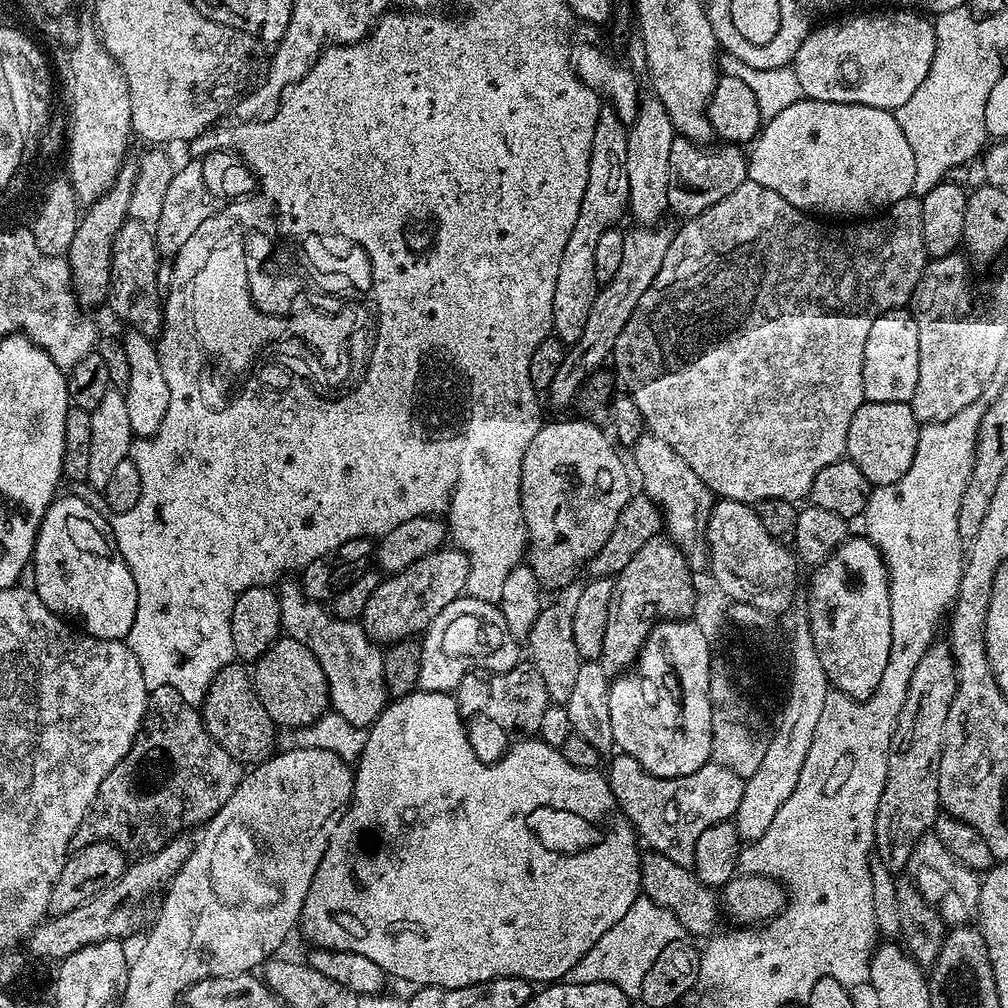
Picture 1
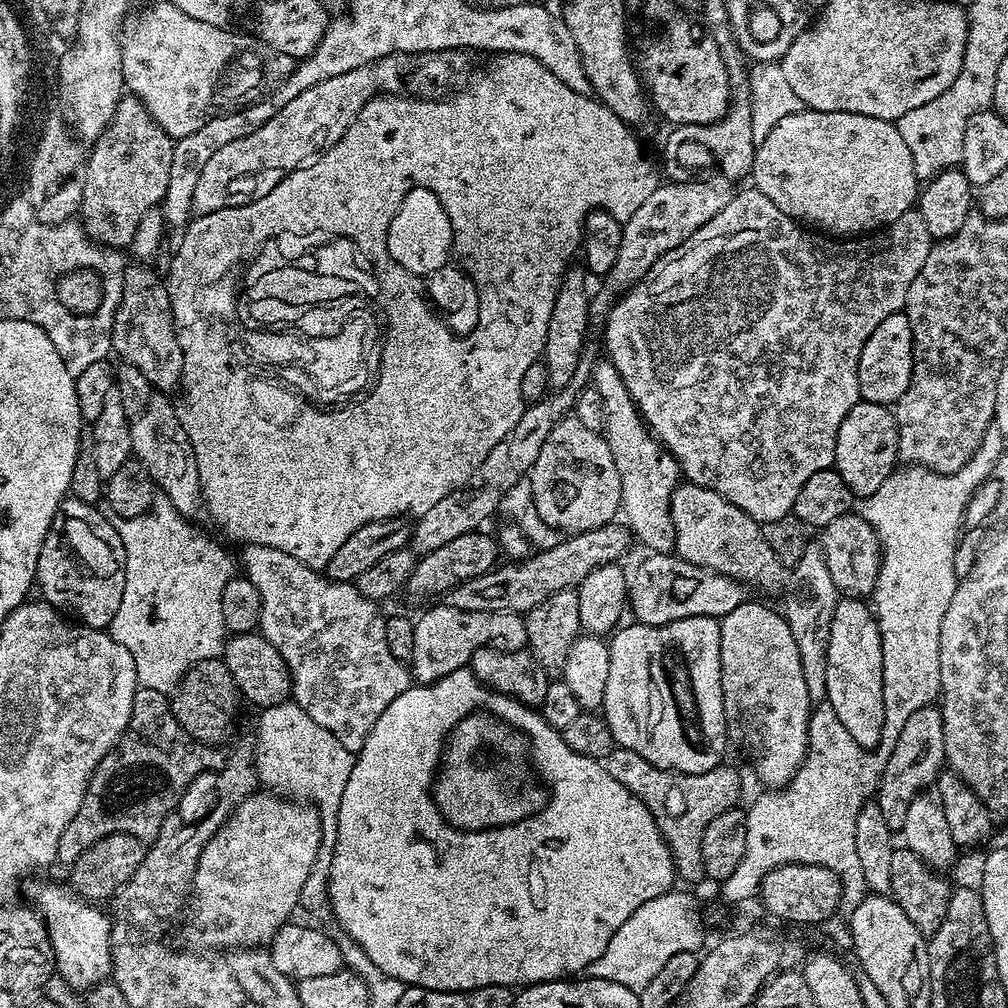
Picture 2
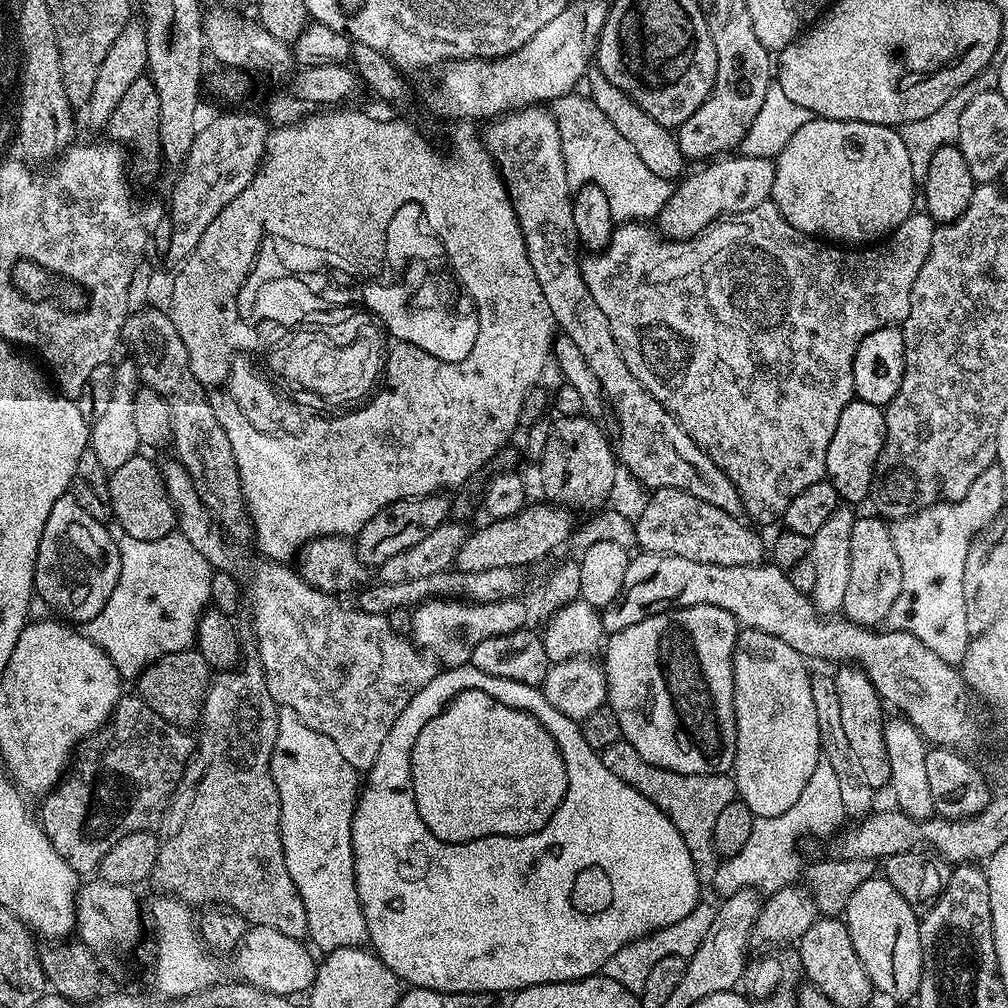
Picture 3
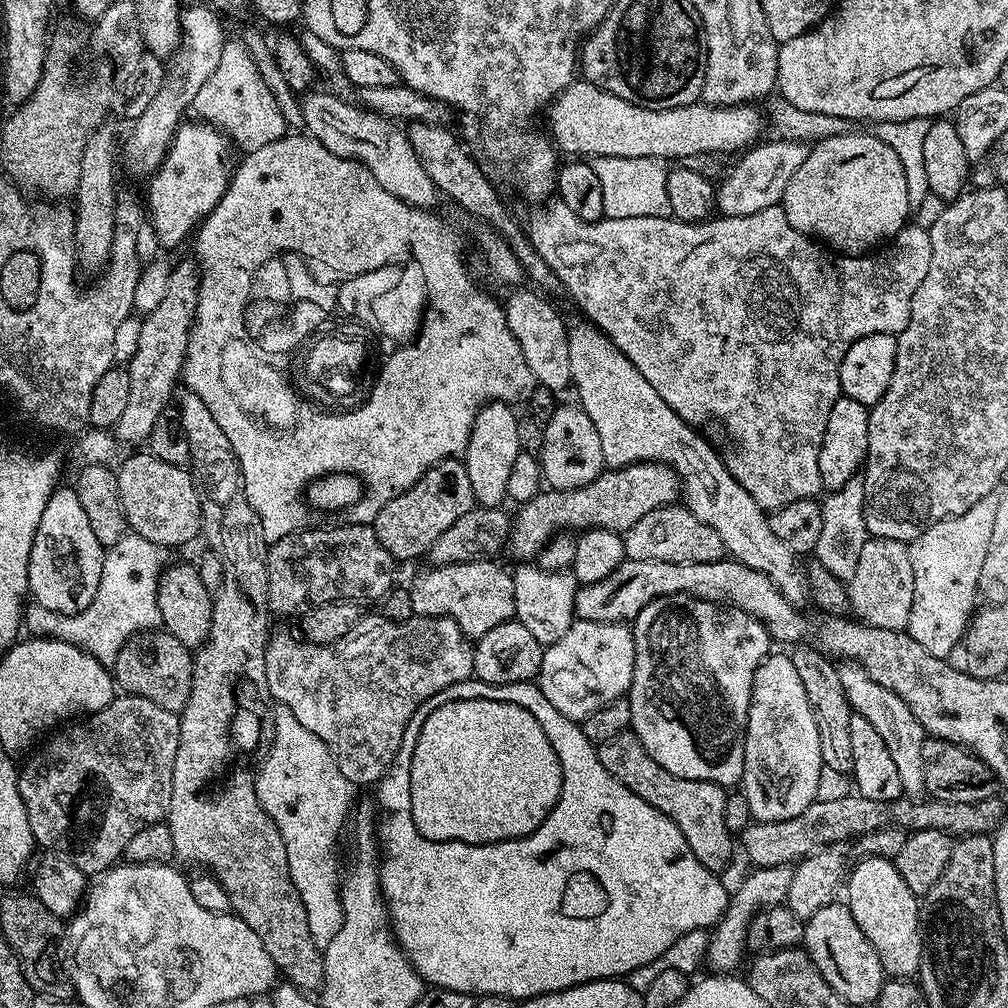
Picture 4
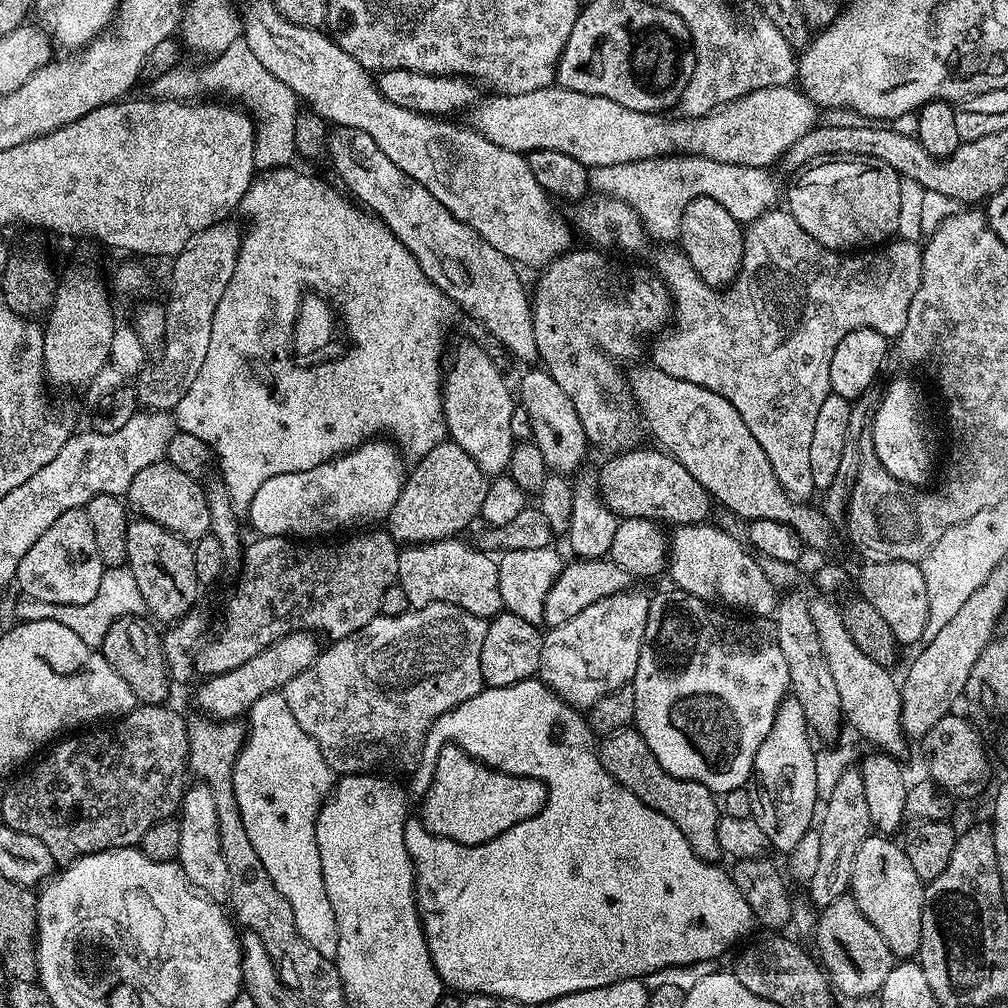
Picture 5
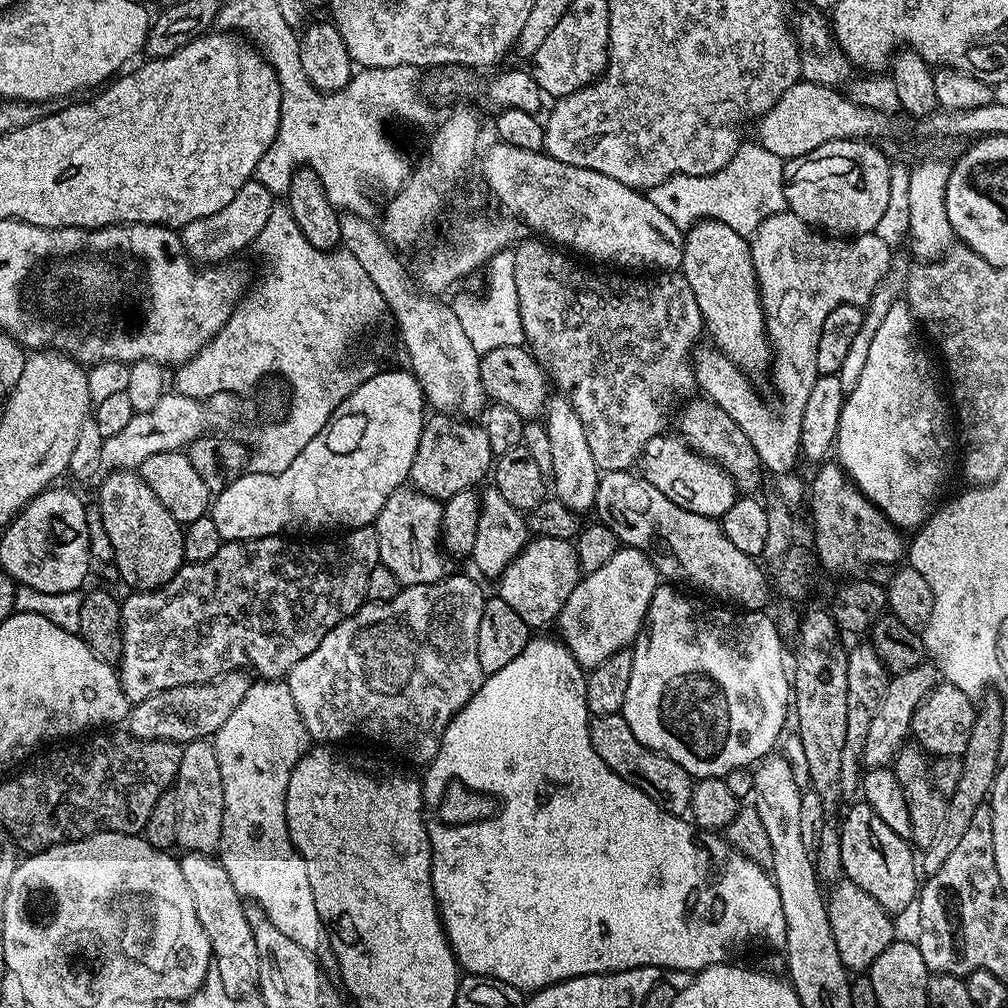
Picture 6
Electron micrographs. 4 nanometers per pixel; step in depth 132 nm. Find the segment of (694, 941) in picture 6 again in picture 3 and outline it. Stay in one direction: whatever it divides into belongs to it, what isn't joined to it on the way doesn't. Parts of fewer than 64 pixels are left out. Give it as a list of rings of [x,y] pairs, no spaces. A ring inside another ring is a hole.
[[[471,663],[462,664],[458,668],[445,667],[437,671],[436,676],[430,678],[430,682],[426,682],[426,686],[422,686],[422,690],[414,694],[414,698],[410,698],[406,710],[402,710],[402,714],[394,718],[394,726],[390,726],[390,734],[386,734],[386,742],[382,742],[382,750],[378,750],[374,766],[368,769],[366,779],[356,797],[356,809],[352,819],[352,849],[356,889],[362,914],[366,918],[371,951],[375,952],[380,957],[380,961],[405,985],[413,988],[429,988],[435,992],[515,994],[521,988],[529,988],[535,984],[565,984],[571,980],[585,980],[588,976],[597,975],[606,966],[606,962],[609,962],[622,947],[636,939],[642,939],[643,936],[651,936],[660,928],[682,921],[702,900],[700,896],[702,885],[694,862],[690,858],[690,850],[686,850],[686,842],[682,842],[682,834],[678,834],[674,822],[670,822],[670,818],[666,818],[666,814],[662,814],[662,810],[658,810],[658,806],[654,806],[650,798],[638,794],[634,786],[626,786],[622,778],[617,778],[615,774],[610,774],[610,770],[606,770],[606,762],[602,762],[600,752],[592,749],[590,743],[583,737],[581,725],[577,721],[566,718],[562,710],[554,710],[554,706],[550,706],[550,702],[537,685],[514,682],[506,678],[494,678],[472,667]],[[468,688],[484,690],[494,698],[504,701],[506,706],[530,713],[546,728],[557,744],[557,750],[565,762],[568,785],[561,804],[540,832],[528,833],[525,836],[486,836],[474,841],[466,841],[465,844],[451,844],[435,837],[419,817],[411,782],[411,750],[415,739],[418,738],[419,731],[426,722],[430,722],[435,715],[438,715],[447,706],[448,701],[455,698],[460,691]]]

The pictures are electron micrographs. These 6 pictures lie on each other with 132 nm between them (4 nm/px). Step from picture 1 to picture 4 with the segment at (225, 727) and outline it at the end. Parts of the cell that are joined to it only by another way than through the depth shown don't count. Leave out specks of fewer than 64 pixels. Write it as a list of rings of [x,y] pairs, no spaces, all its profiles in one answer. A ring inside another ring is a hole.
[[[149,630],[130,637],[118,650],[114,665],[114,679],[121,693],[141,696],[162,710],[177,714],[183,712],[190,698],[192,685],[192,662],[194,656],[189,648],[182,646],[178,638],[163,630]]]

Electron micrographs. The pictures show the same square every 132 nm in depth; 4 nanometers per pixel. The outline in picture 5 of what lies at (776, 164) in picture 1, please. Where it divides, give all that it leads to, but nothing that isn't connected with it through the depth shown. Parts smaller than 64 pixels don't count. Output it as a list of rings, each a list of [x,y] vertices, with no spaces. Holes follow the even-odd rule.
[[[829,156],[799,169],[793,176],[796,177],[788,188],[786,211],[796,219],[798,226],[802,226],[802,230],[806,230],[806,234],[810,234],[810,238],[817,240],[822,247],[833,250],[860,250],[865,246],[883,245],[895,233],[898,226],[898,206],[902,202],[902,177],[893,166],[887,165],[883,160],[868,156]]]

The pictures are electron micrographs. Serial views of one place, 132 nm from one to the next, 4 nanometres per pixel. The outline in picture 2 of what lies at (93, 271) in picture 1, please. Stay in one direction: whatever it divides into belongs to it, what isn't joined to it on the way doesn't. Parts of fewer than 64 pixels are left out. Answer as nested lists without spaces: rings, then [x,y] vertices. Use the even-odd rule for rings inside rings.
[[[126,94],[118,102],[118,110],[114,110],[114,118],[106,126],[106,130],[102,133],[98,139],[91,145],[90,151],[87,153],[87,164],[85,166],[85,184],[82,190],[80,206],[78,211],[79,223],[84,225],[84,232],[88,235],[95,244],[103,244],[106,248],[115,248],[117,250],[124,250],[131,245],[134,238],[134,232],[138,227],[138,222],[143,218],[143,215],[151,208],[160,206],[164,202],[164,195],[166,194],[166,188],[169,185],[169,173],[170,173],[170,160],[171,152],[173,148],[173,137],[166,134],[166,130],[162,130],[162,126],[158,126],[158,122],[154,122],[154,118],[150,114],[150,110],[146,110],[146,106],[138,97]]]

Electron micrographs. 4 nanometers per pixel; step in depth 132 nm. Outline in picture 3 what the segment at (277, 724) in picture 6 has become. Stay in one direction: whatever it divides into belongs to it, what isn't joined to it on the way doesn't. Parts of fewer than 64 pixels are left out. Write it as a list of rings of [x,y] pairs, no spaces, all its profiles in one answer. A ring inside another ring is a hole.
[[[280,708],[278,718],[278,738],[274,742],[272,755],[272,777],[280,799],[280,837],[284,847],[286,870],[306,906],[308,923],[307,939],[327,954],[339,948],[363,948],[368,944],[366,918],[356,889],[354,874],[354,850],[352,849],[352,819],[356,809],[356,797],[362,787],[361,777],[356,768],[342,758],[338,746],[318,734],[294,710]]]

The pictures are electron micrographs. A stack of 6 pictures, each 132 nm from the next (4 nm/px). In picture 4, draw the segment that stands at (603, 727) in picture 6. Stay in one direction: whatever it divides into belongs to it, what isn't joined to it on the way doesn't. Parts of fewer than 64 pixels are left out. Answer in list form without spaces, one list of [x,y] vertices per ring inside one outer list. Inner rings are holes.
[[[631,730],[618,734],[617,737],[606,741],[597,747],[598,762],[626,786],[626,790],[634,790],[642,802],[650,802],[654,810],[662,810],[678,830],[682,830],[682,838],[686,838],[690,850],[694,850],[694,858],[706,866],[706,870],[717,874],[724,874],[728,863],[732,860],[733,833],[726,826],[726,802],[729,793],[725,785],[715,784],[709,780],[695,780],[694,778],[678,778],[670,774],[642,746],[635,732]]]

